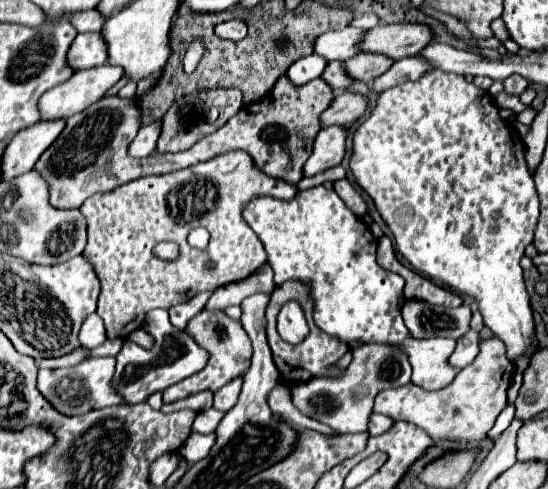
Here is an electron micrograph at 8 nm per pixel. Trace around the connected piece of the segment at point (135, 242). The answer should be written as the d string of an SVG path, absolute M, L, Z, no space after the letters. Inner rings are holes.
M242 151L224 153L220 157L214 157L210 161L196 163L192 167L172 171L168 175L150 175L140 177L134 181L128 181L126 185L120 185L108 193L96 193L84 201L80 211L88 219L88 245L84 249L84 257L90 259L94 265L94 271L100 277L102 293L98 299L98 315L104 319L106 335L108 339L116 337L128 337L132 331L140 329L144 325L144 317L150 309L162 307L170 309L178 303L184 303L192 299L196 293L202 291L214 291L222 285L242 281L254 273L254 269L260 269L266 263L266 253L252 229L242 219L242 207L258 197L258 195L272 195L276 199L292 199L298 193L296 185L288 185L286 181L280 181L276 177L268 177L260 169L256 169L252 157ZM194 227L206 227L210 231L210 243L204 251L192 249L186 243L188 231ZM160 241L174 241L180 245L180 257L172 263L160 261L152 255L154 245Z

